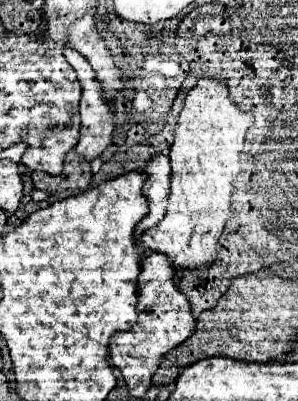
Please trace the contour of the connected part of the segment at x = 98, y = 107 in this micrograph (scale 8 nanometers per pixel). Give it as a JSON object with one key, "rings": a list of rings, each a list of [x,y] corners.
{"rings":[[[70,47],[64,49],[64,55],[68,59],[68,63],[74,67],[74,71],[78,73],[78,79],[82,83],[82,101],[80,101],[80,115],[82,115],[82,137],[80,137],[80,143],[76,145],[76,153],[80,157],[84,157],[86,161],[92,161],[96,157],[102,155],[102,151],[110,145],[112,141],[112,131],[114,131],[114,113],[110,111],[108,103],[104,103],[102,99],[102,89],[100,89],[100,81],[96,81],[96,73],[90,65],[86,65],[86,59],[78,57],[78,53]]]}

